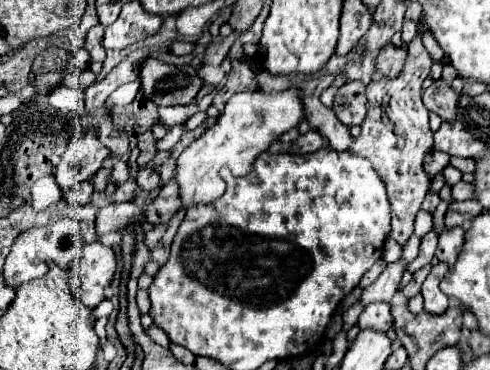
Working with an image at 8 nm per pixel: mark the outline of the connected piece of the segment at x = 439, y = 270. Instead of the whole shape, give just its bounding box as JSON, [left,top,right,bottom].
[422,264,448,314]

